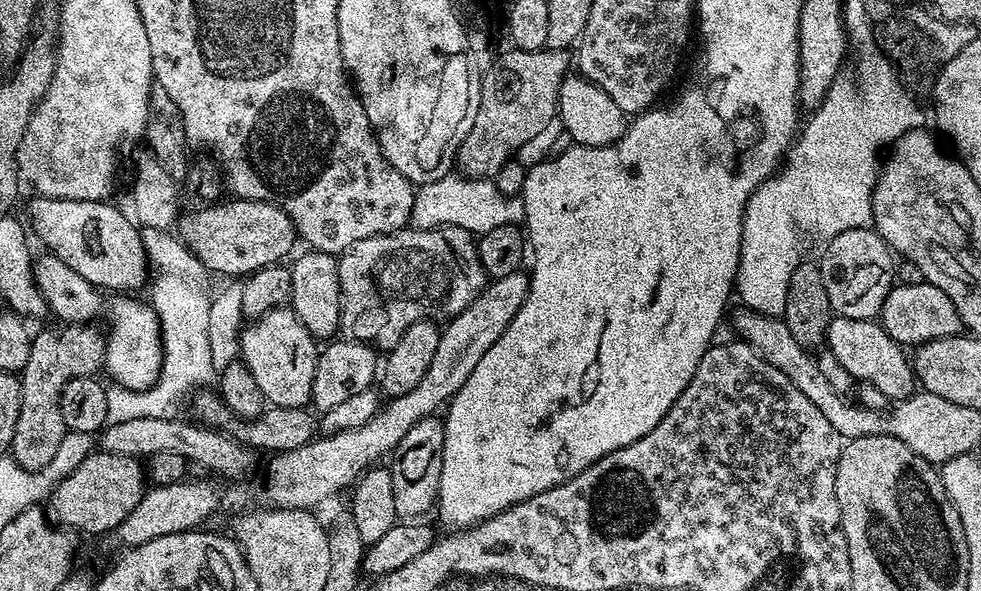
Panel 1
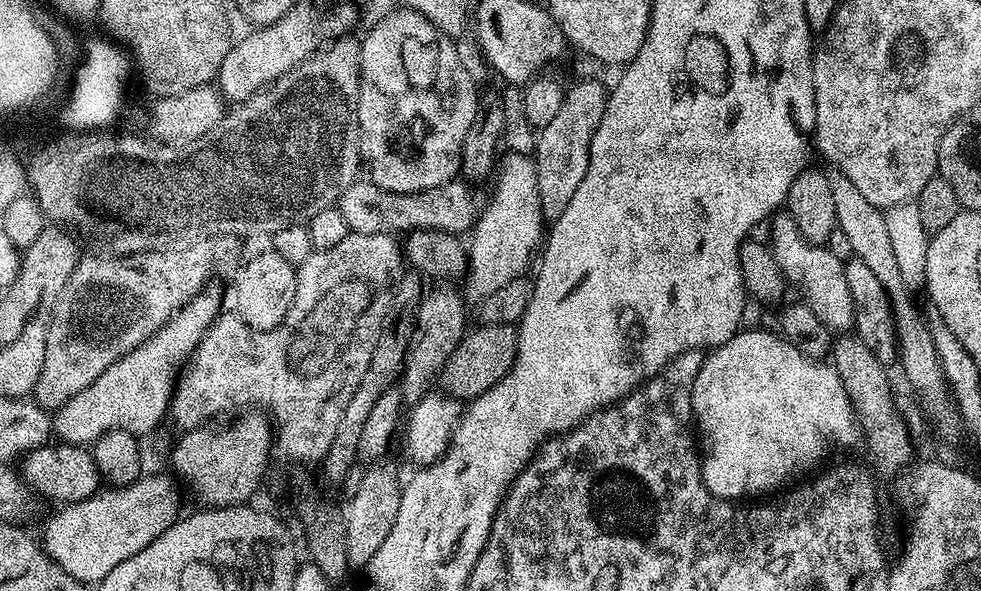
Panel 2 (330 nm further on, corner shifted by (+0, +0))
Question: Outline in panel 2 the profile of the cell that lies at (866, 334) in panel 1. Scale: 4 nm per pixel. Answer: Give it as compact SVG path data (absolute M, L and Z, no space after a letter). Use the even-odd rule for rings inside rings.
M776 214L771 217L772 240L770 247L785 281L800 291L799 299L822 323L833 333L844 334L855 325L854 302L850 298L850 286L846 283L845 261L834 258L834 254L823 244L811 244L802 238L802 230L787 214Z

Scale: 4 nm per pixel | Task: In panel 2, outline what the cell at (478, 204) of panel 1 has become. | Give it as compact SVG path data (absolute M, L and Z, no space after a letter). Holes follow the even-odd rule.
M508 152L505 157L495 177L496 189L493 190L488 205L485 208L483 205L479 209L476 223L470 229L472 241L467 241L466 244L468 253L466 296L473 302L479 302L484 297L502 290L506 282L521 279L527 273L524 271L527 270L532 255L534 260L546 236L546 221L538 200L535 159L517 152Z

